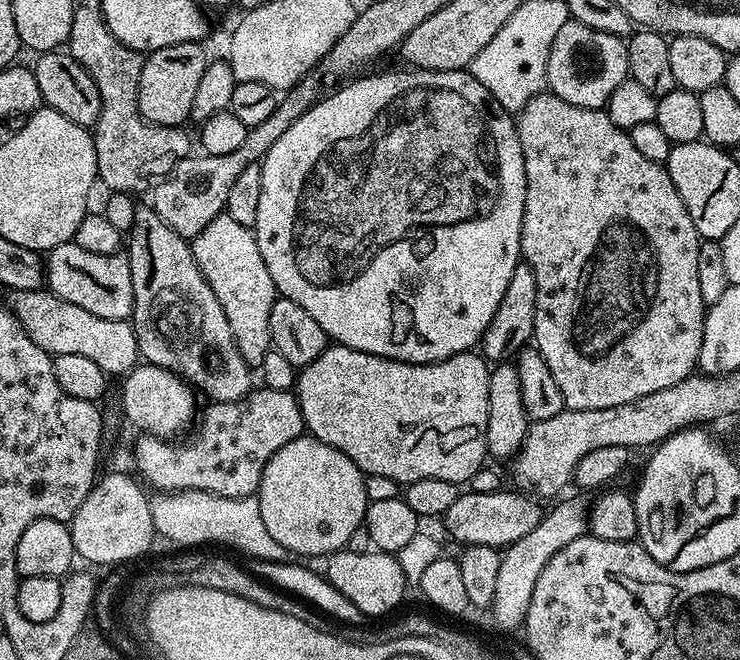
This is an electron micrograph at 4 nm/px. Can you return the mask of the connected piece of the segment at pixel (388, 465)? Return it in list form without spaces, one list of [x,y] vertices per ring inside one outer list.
[[[336,346],[317,365],[309,369],[303,377],[302,395],[308,415],[308,427],[311,435],[346,450],[346,454],[350,454],[350,458],[357,460],[369,473],[391,476],[399,482],[407,482],[414,478],[450,478],[450,482],[464,486],[474,478],[474,474],[478,473],[478,470],[487,468],[490,464],[488,431],[490,430],[490,398],[492,397],[493,375],[493,361],[488,360],[486,354],[482,354],[479,347],[476,346],[463,348],[437,360],[399,360],[398,358],[386,358],[382,354],[370,354],[366,350]]]

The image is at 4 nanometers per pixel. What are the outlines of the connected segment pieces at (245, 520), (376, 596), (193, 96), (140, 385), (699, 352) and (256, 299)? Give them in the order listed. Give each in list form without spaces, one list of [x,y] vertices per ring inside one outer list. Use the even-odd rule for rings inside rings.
[[[175,490],[158,492],[149,499],[149,512],[153,531],[180,548],[202,544],[224,543],[248,555],[249,559],[286,561],[291,559],[287,545],[276,540],[262,518],[257,495],[230,498],[204,490]]]
[[[349,546],[339,548],[337,552],[331,553],[331,571],[333,580],[358,602],[369,614],[376,612],[392,612],[408,596],[408,591],[414,587],[414,581],[410,570],[406,566],[403,555],[399,552],[378,549],[373,546],[356,548]]]
[[[171,44],[155,49],[142,70],[140,101],[148,115],[171,124],[184,124],[197,111],[198,85],[210,59],[203,44]]]
[[[155,362],[147,363],[134,369],[121,385],[126,419],[147,435],[162,439],[177,437],[179,435],[177,433],[189,423],[191,425],[196,416],[193,387],[172,369]]]
[[[542,87],[527,95],[523,99],[520,108],[515,109],[516,133],[518,134],[518,146],[522,146],[522,158],[524,159],[524,213],[522,214],[522,226],[520,227],[520,258],[523,267],[527,268],[534,278],[534,314],[536,315],[535,335],[544,343],[546,350],[554,364],[554,370],[558,372],[558,378],[562,380],[562,386],[566,390],[566,398],[569,405],[574,408],[601,408],[602,406],[618,406],[622,402],[630,402],[630,398],[638,398],[638,394],[650,394],[650,390],[662,390],[666,386],[674,386],[674,382],[682,382],[701,371],[706,338],[708,337],[708,316],[712,313],[712,303],[702,286],[702,242],[704,236],[700,231],[698,222],[694,218],[694,210],[686,202],[682,194],[682,186],[678,186],[678,178],[674,178],[671,159],[646,154],[642,146],[634,138],[631,127],[618,118],[611,108],[595,108],[594,106],[582,106],[578,102],[570,102],[562,98],[562,94],[555,92],[553,88]]]
[[[225,210],[216,214],[198,234],[188,240],[188,253],[192,255],[194,266],[216,305],[220,307],[220,317],[224,320],[241,367],[247,373],[263,373],[266,358],[274,351],[270,322],[274,318],[278,293],[270,278],[270,270],[266,270],[266,258],[262,258],[255,231]]]

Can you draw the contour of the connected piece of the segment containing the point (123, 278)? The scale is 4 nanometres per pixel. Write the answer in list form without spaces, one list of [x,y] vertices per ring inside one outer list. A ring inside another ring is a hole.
[[[75,246],[58,249],[54,253],[54,284],[60,295],[86,306],[86,310],[94,310],[94,314],[102,314],[102,318],[128,322],[136,315],[134,270],[127,247],[106,254],[90,254],[90,250]]]

